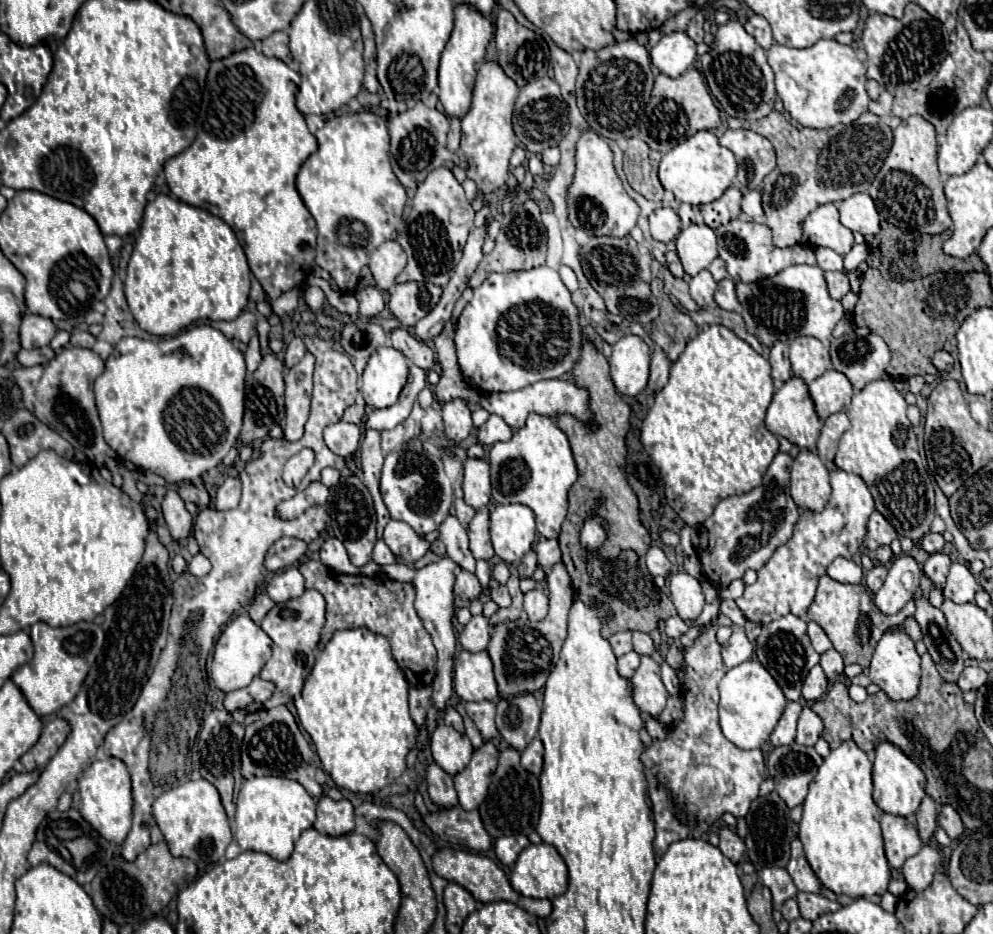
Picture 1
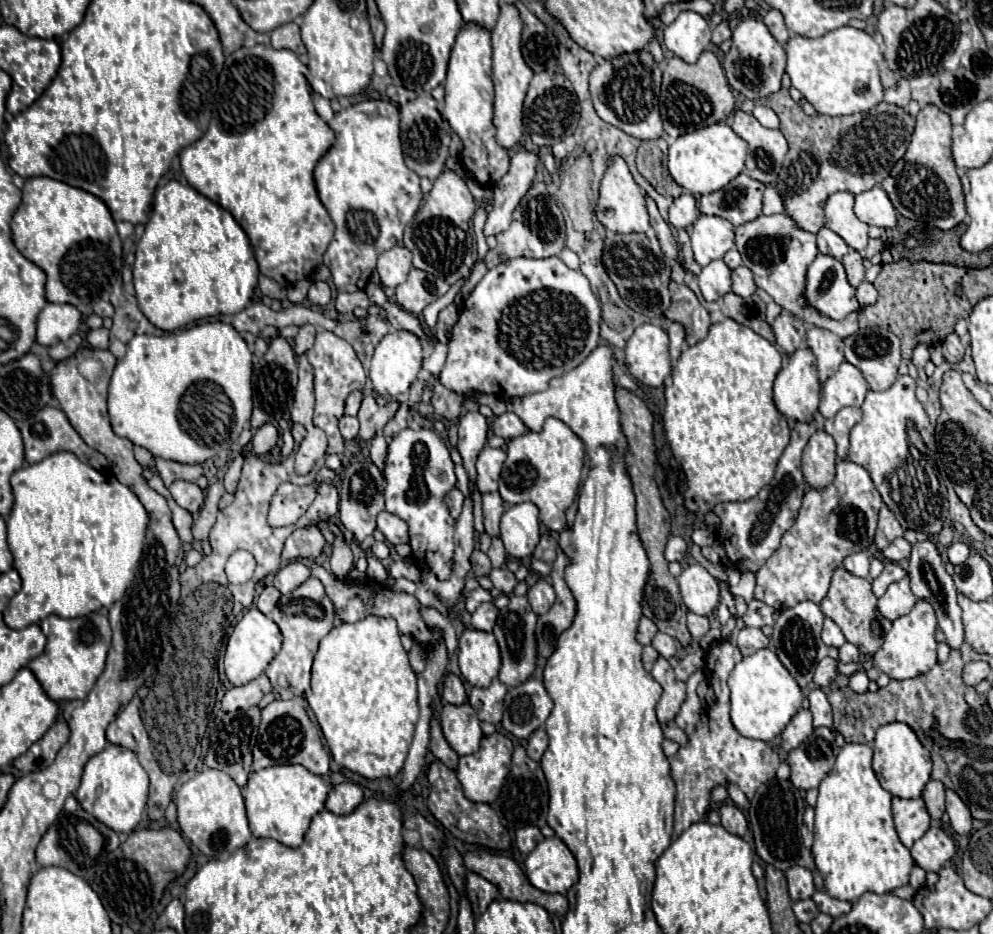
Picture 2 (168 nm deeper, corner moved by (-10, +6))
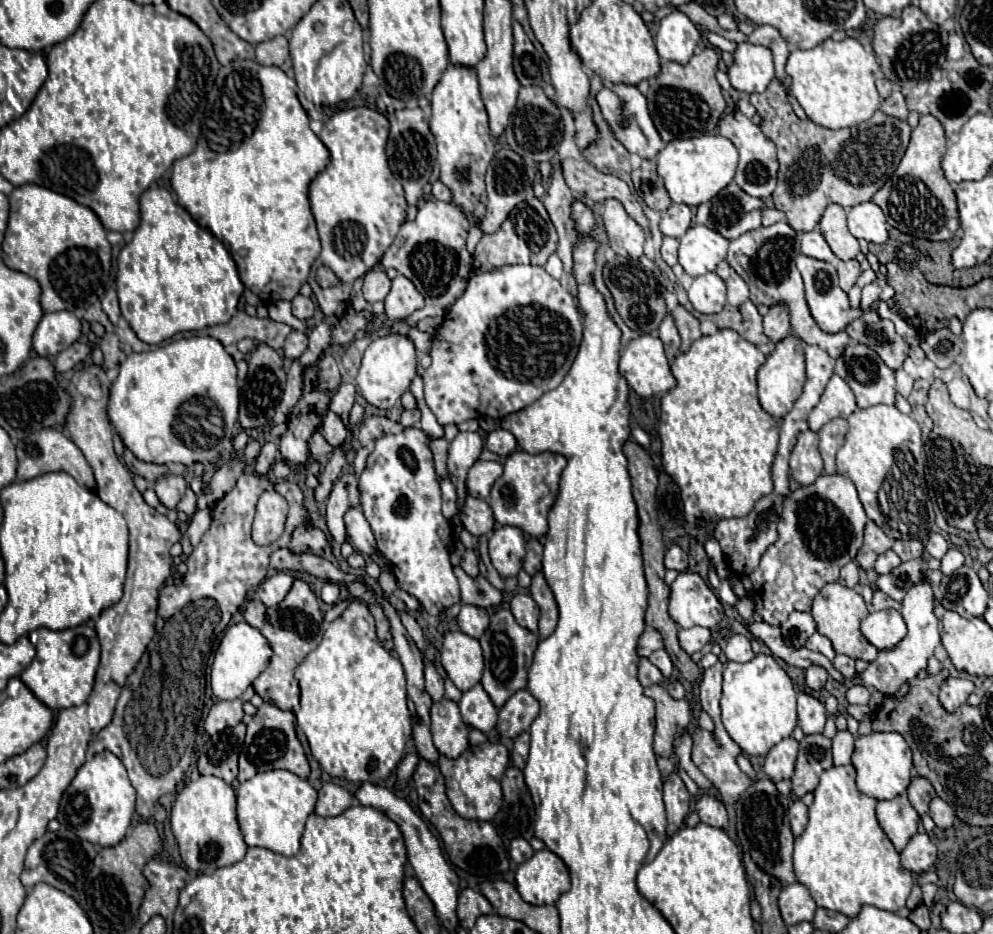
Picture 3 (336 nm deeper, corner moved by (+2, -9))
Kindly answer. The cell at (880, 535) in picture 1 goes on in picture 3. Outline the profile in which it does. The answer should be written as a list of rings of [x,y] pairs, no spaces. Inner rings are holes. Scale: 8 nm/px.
[[[868,521],[864,529],[864,545],[858,551],[856,559],[862,569],[872,569],[878,555],[888,551],[890,547],[892,547],[892,541],[886,537],[886,533],[874,521]]]

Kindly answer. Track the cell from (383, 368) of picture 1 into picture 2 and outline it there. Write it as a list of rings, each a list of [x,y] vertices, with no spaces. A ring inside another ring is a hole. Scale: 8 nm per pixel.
[[[396,330],[396,332],[386,334],[380,340],[380,344],[376,346],[368,376],[372,380],[374,390],[380,396],[396,398],[398,394],[408,392],[408,388],[416,380],[420,368],[422,368],[422,344],[420,344],[420,338],[416,334],[412,334],[412,332],[408,332],[408,330]]]

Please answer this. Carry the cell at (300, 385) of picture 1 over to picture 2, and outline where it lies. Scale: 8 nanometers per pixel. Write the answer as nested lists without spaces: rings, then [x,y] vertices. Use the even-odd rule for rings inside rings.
[[[298,356],[298,386],[294,392],[294,404],[292,404],[292,422],[298,422],[306,428],[312,426],[312,414],[314,414],[314,386],[312,386],[312,366],[306,360],[306,356]]]

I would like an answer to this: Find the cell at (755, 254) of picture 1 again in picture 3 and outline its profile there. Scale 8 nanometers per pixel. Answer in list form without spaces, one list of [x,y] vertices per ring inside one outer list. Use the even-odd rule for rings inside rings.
[[[782,221],[782,223],[770,225],[770,227],[758,227],[754,231],[748,231],[744,235],[740,235],[738,239],[732,239],[726,261],[746,281],[746,285],[750,287],[754,305],[768,305],[768,307],[774,305],[774,303],[786,305],[788,311],[790,311],[792,331],[804,343],[808,343],[808,345],[820,345],[824,351],[828,351],[830,357],[836,359],[846,349],[850,337],[848,337],[846,331],[824,333],[814,323],[814,319],[812,319],[812,315],[810,315],[810,311],[806,307],[802,277],[800,277],[800,271],[796,269],[796,257],[798,255],[800,255],[798,233],[786,221]]]

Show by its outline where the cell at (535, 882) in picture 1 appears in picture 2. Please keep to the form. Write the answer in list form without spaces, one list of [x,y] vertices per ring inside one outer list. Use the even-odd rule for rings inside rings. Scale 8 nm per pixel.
[[[544,838],[526,858],[526,876],[542,892],[566,894],[578,882],[574,854],[560,838]]]

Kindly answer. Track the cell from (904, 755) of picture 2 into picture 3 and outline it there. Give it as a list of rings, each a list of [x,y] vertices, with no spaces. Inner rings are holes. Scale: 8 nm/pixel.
[[[870,733],[866,737],[858,737],[852,755],[852,765],[858,773],[858,791],[878,801],[904,795],[912,781],[912,751],[904,737],[898,733]]]

